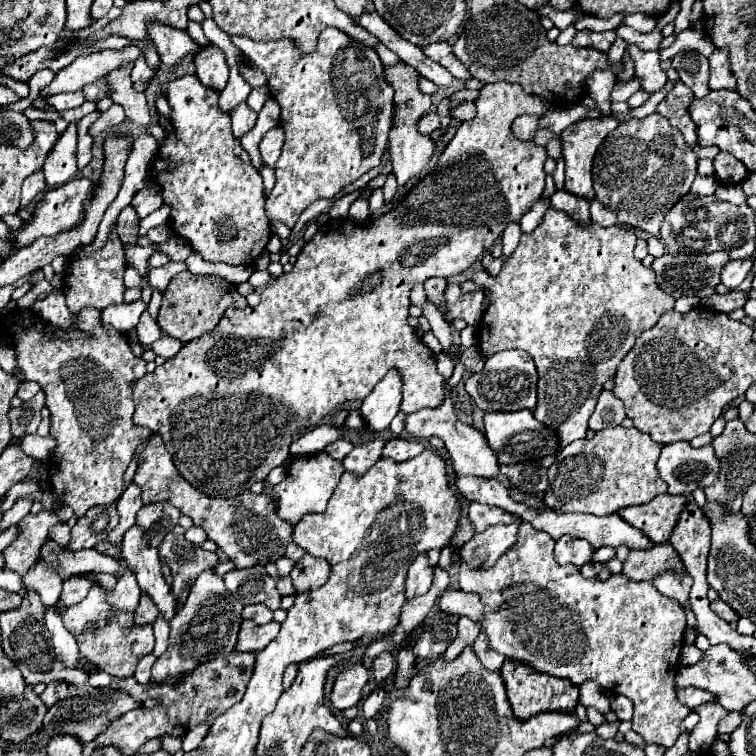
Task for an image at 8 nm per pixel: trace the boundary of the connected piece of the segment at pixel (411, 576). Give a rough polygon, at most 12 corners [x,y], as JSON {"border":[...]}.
{"border":[[416,556],[406,578],[406,598],[428,592],[434,568]]}

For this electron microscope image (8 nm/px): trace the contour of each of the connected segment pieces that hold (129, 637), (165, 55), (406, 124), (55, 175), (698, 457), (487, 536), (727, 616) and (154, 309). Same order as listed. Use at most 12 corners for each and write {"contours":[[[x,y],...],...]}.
{"contours":[[[116,612],[90,622],[76,642],[76,668],[128,678],[152,654],[150,624]],[[148,24],[162,64],[172,66],[182,56],[200,46],[186,30]],[[384,68],[394,88],[388,154],[398,184],[430,170],[434,142],[418,132],[432,98],[418,72]],[[76,122],[44,162],[46,184],[62,186],[76,174]],[[664,444],[656,462],[670,494],[714,484],[712,446]],[[522,520],[476,534],[460,562],[488,570],[516,544]],[[720,600],[710,602],[712,608],[722,620],[736,622],[736,612]],[[154,288],[147,310],[157,321],[163,292]]]}

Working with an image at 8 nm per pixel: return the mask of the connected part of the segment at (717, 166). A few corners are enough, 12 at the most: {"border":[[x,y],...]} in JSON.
{"border":[[718,152],[714,172],[722,182],[738,184],[748,174],[730,152]]}

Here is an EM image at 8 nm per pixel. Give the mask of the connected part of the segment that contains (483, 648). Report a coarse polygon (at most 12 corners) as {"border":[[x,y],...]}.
{"border":[[480,634],[474,642],[476,654],[486,668],[498,670],[504,656],[492,650],[488,638]]}

